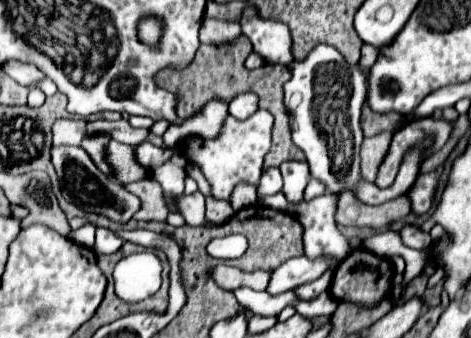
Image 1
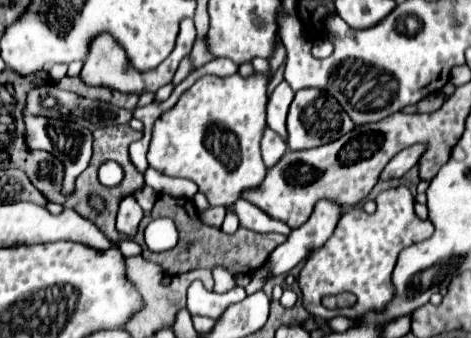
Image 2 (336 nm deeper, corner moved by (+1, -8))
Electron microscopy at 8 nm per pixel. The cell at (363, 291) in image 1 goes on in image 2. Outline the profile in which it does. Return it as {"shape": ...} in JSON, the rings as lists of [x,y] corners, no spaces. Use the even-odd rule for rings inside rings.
{"shape":[[[397,186],[385,190],[377,196],[375,214],[367,214],[363,208],[347,210],[333,236],[319,250],[311,252],[301,274],[299,286],[303,294],[305,308],[323,320],[331,320],[335,316],[347,316],[351,320],[365,316],[367,312],[385,312],[391,300],[395,298],[395,286],[391,280],[393,268],[397,264],[399,252],[413,244],[427,240],[433,234],[433,224],[429,220],[419,220],[413,212],[415,198],[409,188]],[[343,292],[351,292],[357,296],[357,304],[353,308],[343,310],[327,310],[321,300],[325,296],[337,296]]]}

